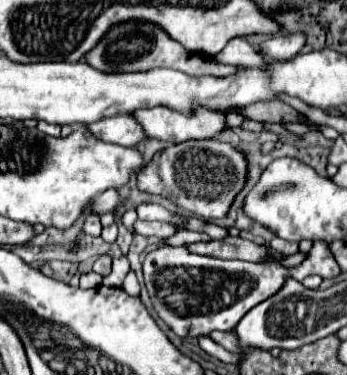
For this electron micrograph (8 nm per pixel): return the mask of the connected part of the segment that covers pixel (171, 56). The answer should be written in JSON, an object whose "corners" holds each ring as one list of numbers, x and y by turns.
{"corners":[[128,20,122,24,114,24,100,42,86,54,86,62,106,74,122,74,122,72,142,72,150,68,172,68,180,70,188,76,232,76,242,66,230,66,220,64,214,58,202,54,202,52,188,52,182,44,172,40,158,24,146,22,146,20]]}

